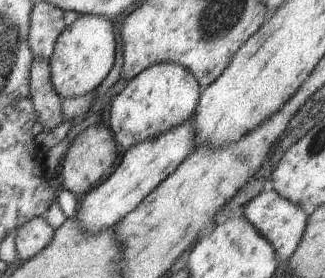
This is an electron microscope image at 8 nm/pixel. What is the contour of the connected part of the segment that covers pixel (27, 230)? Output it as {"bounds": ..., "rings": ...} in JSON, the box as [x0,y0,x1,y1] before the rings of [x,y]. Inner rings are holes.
{"bounds":[16,217,55,261],"rings":[[[43,217],[31,219],[16,231],[16,251],[21,261],[31,260],[53,240],[55,231]]]}

